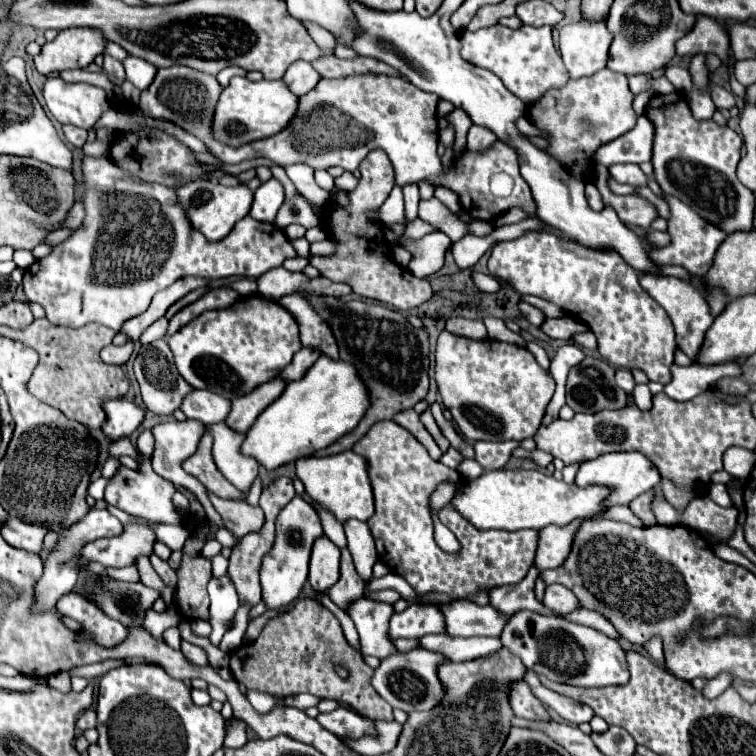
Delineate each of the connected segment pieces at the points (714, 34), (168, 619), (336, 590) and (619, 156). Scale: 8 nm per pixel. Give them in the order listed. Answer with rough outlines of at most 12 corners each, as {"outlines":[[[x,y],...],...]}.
{"outlines":[[[697,16],[677,42],[677,56],[715,54],[727,62],[729,36],[713,18]],[[175,608],[147,612],[143,628],[163,642],[163,632],[179,622]],[[341,550],[341,576],[327,596],[347,612],[365,582],[349,550]],[[639,116],[631,132],[595,150],[593,162],[649,162],[655,126]]]}

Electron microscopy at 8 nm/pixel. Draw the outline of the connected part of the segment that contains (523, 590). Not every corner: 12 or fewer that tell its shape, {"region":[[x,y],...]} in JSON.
{"region":[[531,566],[519,584],[489,592],[489,604],[505,616],[517,610],[555,614],[535,598]]}

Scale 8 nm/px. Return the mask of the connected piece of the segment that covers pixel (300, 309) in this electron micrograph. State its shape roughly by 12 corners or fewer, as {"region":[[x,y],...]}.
{"region":[[283,296],[295,316],[301,344],[339,360],[331,330],[303,296]]}

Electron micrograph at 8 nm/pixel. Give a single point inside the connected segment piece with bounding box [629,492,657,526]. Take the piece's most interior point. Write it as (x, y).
(640, 507)

